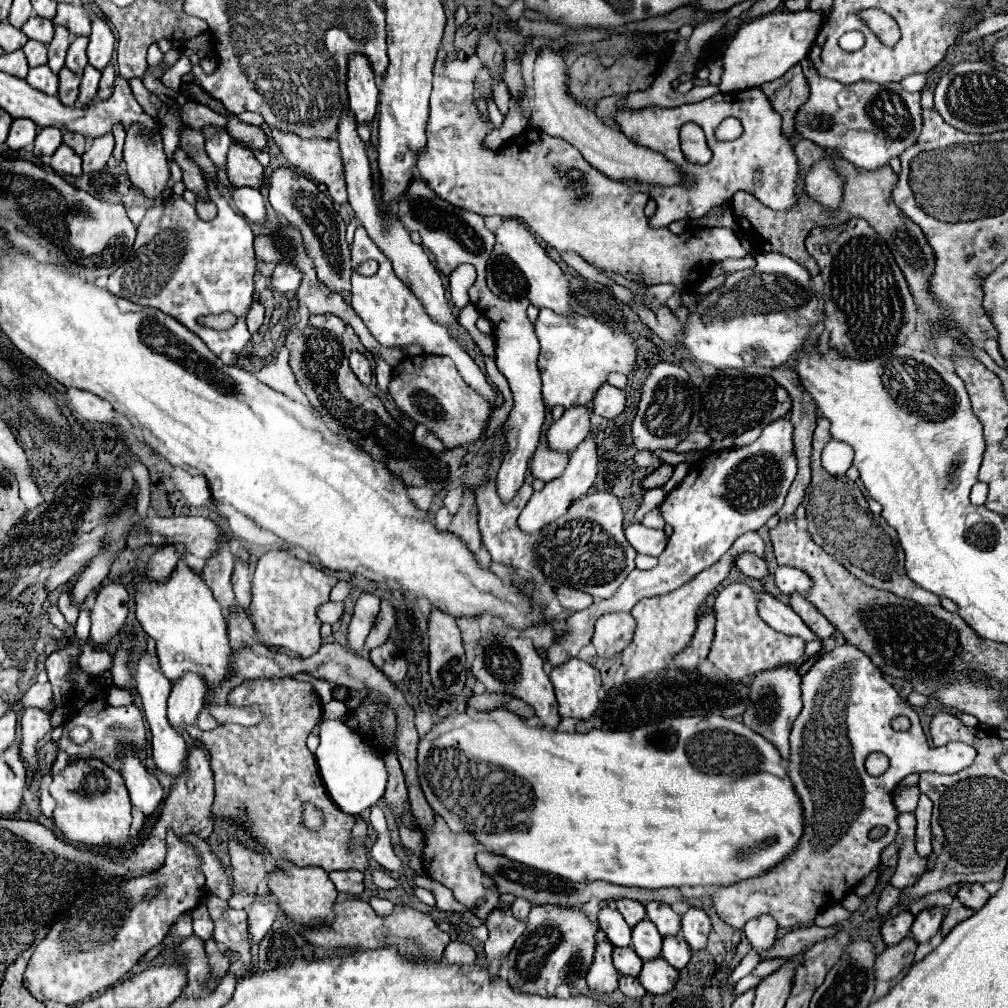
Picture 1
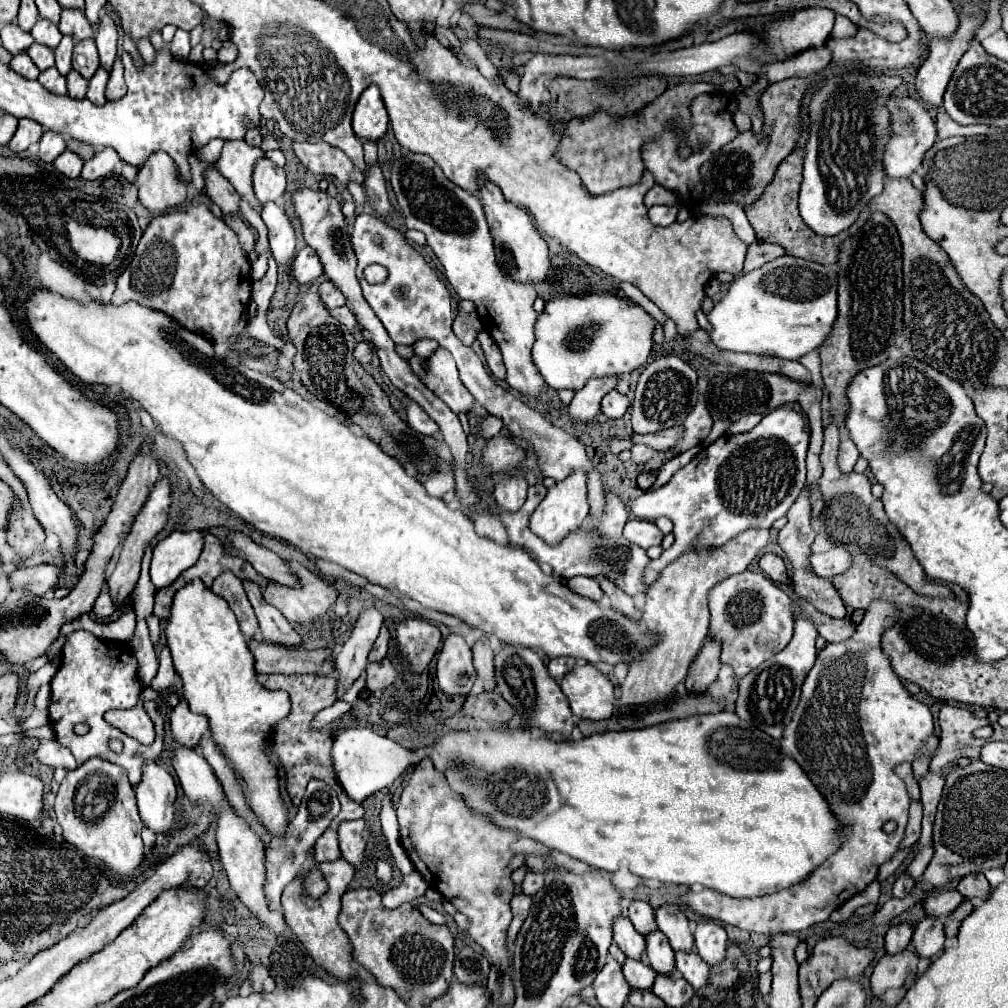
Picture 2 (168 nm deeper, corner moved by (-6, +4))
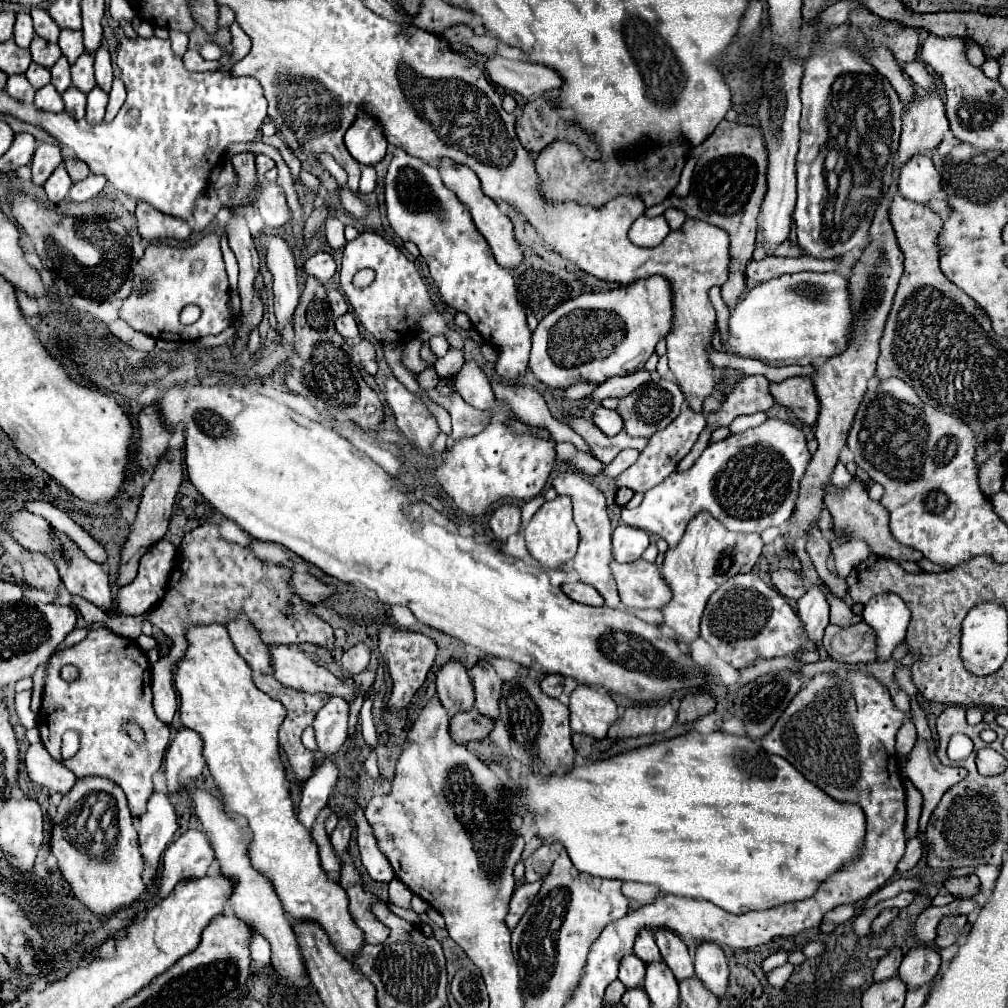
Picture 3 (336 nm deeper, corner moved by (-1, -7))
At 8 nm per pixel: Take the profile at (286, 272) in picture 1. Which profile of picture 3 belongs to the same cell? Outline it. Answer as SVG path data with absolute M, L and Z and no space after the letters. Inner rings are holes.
M316 253L304 261L302 271L310 277L316 277L320 283L326 283L336 273L336 263L330 253Z

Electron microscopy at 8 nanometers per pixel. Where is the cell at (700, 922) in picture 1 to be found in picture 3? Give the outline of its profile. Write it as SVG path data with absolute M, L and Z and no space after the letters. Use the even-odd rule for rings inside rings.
M704 941L698 945L694 955L696 977L716 995L724 995L728 987L728 963L720 945Z

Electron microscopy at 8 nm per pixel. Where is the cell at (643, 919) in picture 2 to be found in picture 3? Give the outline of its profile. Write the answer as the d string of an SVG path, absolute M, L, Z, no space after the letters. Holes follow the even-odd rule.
M648 929L640 931L640 935L636 937L636 943L634 943L634 955L640 957L644 963L660 959L660 951L658 951L658 947L654 943L652 931L648 931Z

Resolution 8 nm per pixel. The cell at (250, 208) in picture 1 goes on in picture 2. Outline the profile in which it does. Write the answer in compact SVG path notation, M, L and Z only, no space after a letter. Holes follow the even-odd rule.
M265 204L261 212L263 222L269 228L269 244L273 250L273 258L277 264L291 266L295 260L295 230L285 214L277 204Z

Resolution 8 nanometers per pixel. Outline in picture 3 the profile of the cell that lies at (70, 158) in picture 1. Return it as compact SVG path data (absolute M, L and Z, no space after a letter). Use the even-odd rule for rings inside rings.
M62 165L44 183L44 189L46 189L46 195L48 195L50 201L62 201L62 199L66 199L70 187L72 187L72 179L70 179L66 167L62 167Z

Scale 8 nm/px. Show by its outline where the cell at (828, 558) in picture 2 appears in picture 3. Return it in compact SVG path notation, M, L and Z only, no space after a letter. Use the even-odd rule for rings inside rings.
M852 539L852 541L848 541L848 543L840 545L840 547L834 547L832 549L832 571L838 577L846 579L848 573L854 567L858 567L868 555L870 555L870 549L860 539Z

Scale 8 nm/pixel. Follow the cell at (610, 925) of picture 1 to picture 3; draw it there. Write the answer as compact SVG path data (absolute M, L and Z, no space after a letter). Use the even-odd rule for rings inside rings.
M632 953L632 955L626 955L626 959L622 959L618 979L626 987L638 987L642 983L642 979L644 979L644 973L646 973L646 963L642 963L642 959L638 959Z

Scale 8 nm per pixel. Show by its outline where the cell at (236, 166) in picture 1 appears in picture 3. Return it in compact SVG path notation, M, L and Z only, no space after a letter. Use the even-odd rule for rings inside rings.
M268 183L260 189L260 193L256 195L256 207L270 229L282 227L290 221L290 209L286 205L284 191L276 183Z

